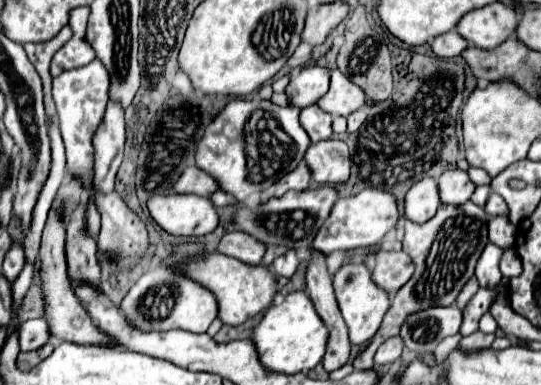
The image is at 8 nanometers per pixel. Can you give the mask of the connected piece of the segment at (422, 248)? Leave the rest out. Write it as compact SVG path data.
M471 201L449 207L439 205L437 215L429 219L423 225L415 225L405 219L405 239L403 239L403 251L413 259L415 273L413 277L397 291L391 309L387 311L377 335L369 343L369 347L355 359L355 369L371 369L373 367L373 355L377 347L387 341L389 337L395 337L399 333L399 325L405 321L407 313L415 313L419 309L435 307L435 305L453 305L463 285L473 277L475 263L487 245L487 213L473 205Z

